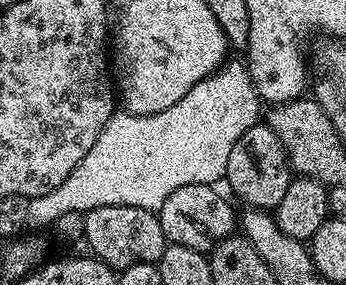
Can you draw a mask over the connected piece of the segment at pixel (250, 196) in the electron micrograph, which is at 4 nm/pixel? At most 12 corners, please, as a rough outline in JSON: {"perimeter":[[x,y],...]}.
{"perimeter":[[269,125],[248,127],[228,155],[225,184],[273,211],[292,180]]}

